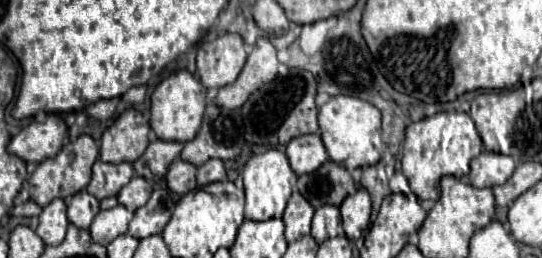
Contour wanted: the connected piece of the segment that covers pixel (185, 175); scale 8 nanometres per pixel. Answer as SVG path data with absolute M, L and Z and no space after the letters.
M176 159L166 173L166 183L168 183L168 189L178 195L190 193L190 189L198 187L196 185L196 167L190 165L188 161Z

